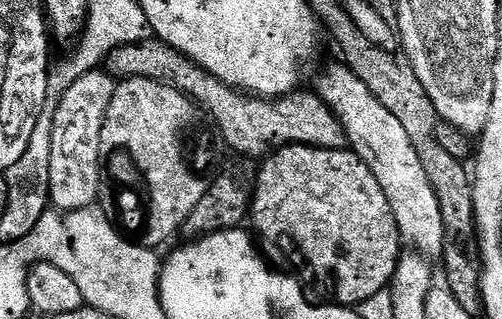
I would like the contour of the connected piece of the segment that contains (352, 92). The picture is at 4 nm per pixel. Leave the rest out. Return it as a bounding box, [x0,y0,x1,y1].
[315,63,445,259]

